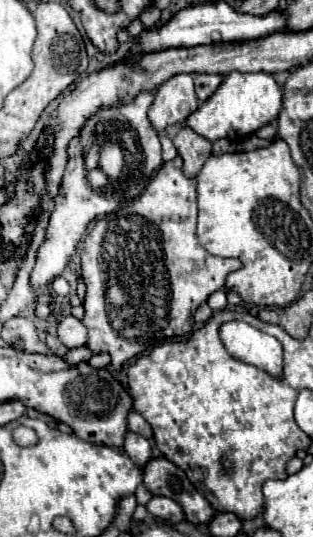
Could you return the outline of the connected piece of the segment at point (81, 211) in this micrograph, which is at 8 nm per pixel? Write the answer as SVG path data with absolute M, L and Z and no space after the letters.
M82 137L74 139L68 147L68 155L70 155L70 161L68 161L68 167L66 167L66 173L64 173L64 179L62 179L62 185L60 185L60 191L58 191L58 197L52 199L54 203L54 209L52 209L52 215L50 215L50 223L48 223L48 235L46 235L46 241L42 243L42 247L38 249L38 259L36 259L36 267L32 271L32 287L38 295L38 307L36 307L36 315L38 317L48 317L50 315L50 295L48 295L48 287L50 287L50 281L54 277L58 277L70 255L74 253L78 241L82 239L82 233L86 233L86 227L92 219L96 219L98 215L106 215L110 211L114 211L118 207L120 201L116 201L114 195L106 195L102 189L96 191L90 187L88 183L88 171L86 171L86 163L84 163L84 143L82 143Z

